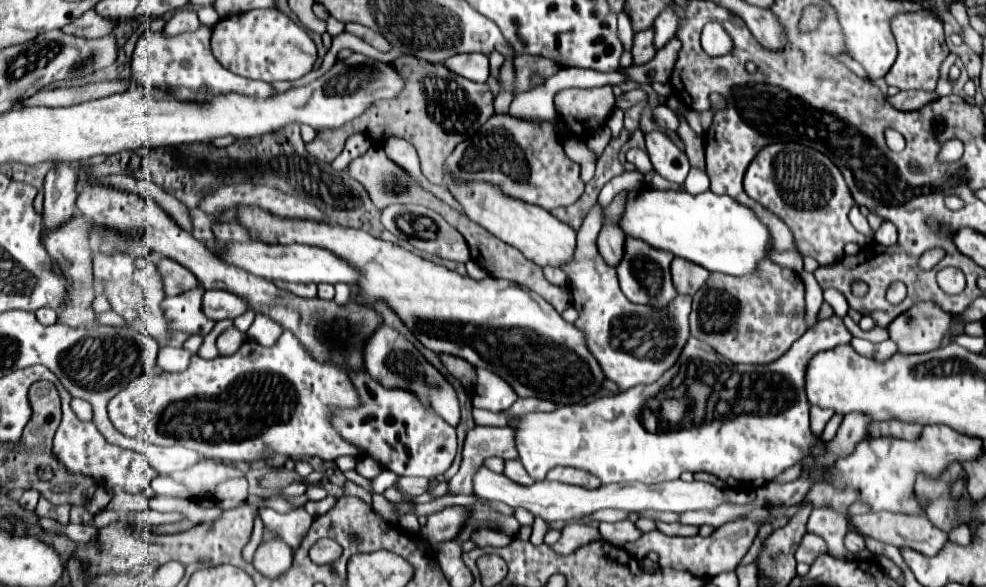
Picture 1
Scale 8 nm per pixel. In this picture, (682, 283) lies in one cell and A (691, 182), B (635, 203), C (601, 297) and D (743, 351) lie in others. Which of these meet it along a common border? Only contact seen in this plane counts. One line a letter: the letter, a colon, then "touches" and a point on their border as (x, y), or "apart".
A: apart
B: touches (694, 262)
C: touches (685, 294)
D: touches (703, 285)

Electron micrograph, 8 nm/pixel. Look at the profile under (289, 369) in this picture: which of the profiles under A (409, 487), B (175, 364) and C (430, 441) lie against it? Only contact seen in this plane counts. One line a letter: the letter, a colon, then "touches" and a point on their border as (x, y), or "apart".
A: apart
B: touches (179, 371)
C: touches (358, 393)

